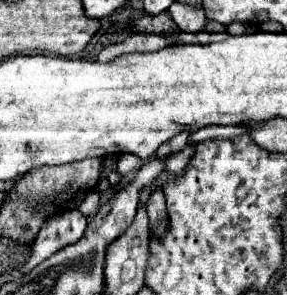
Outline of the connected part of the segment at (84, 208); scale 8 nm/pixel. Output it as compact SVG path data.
M96 191L89 192L84 201L78 207L78 210L82 212L88 219L94 217L100 206L100 194Z

